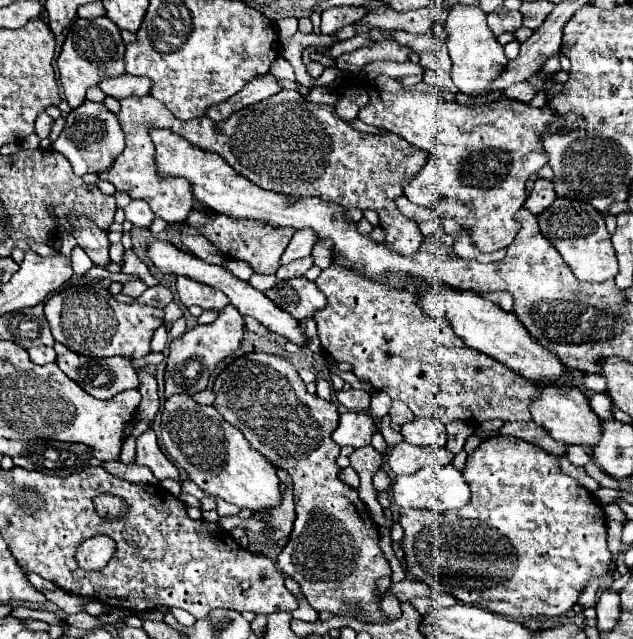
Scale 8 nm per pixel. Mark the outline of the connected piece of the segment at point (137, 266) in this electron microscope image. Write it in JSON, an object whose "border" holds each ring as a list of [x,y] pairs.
{"border":[[[125,251],[125,261],[123,261],[123,273],[129,275],[137,275],[145,285],[157,285],[159,281],[149,273],[147,265],[133,253],[133,251]]]}

